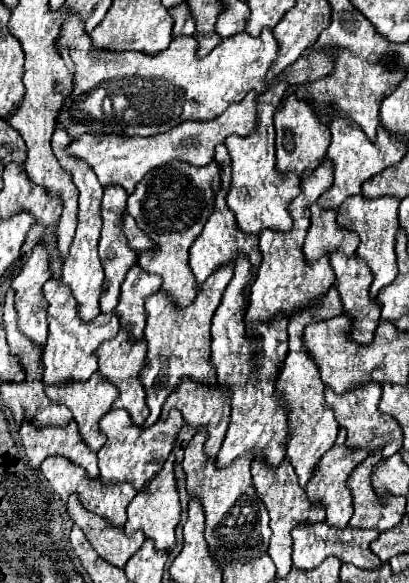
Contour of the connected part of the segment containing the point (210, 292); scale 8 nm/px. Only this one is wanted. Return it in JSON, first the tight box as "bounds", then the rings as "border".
{"bounds":[139,264,233,428],"border":[[[231,264],[217,270],[215,274],[211,274],[211,278],[207,278],[207,282],[203,284],[199,296],[187,308],[175,308],[167,300],[167,294],[163,294],[163,292],[157,292],[145,300],[147,362],[145,362],[143,370],[139,372],[139,382],[143,384],[145,394],[147,394],[149,416],[141,428],[147,428],[159,420],[161,406],[165,404],[171,390],[175,390],[175,386],[179,386],[179,382],[183,382],[187,378],[193,382],[203,382],[207,386],[213,386],[213,382],[217,382],[213,378],[213,370],[209,364],[209,356],[211,356],[209,330],[211,330],[211,318],[213,318],[215,310],[219,308],[219,302],[221,302],[223,292],[225,292],[231,278],[233,278]]]}

